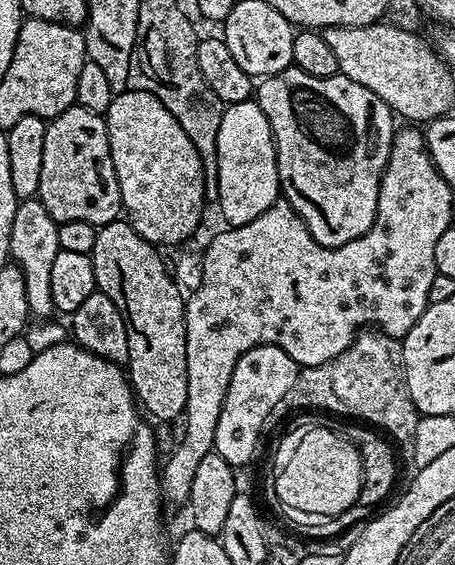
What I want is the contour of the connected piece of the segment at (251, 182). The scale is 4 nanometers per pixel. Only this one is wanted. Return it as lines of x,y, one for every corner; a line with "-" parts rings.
255,98
229,103
224,108
222,125
218,125
218,197
225,224
240,227
254,221
281,194
276,168
276,142
272,139
270,121

